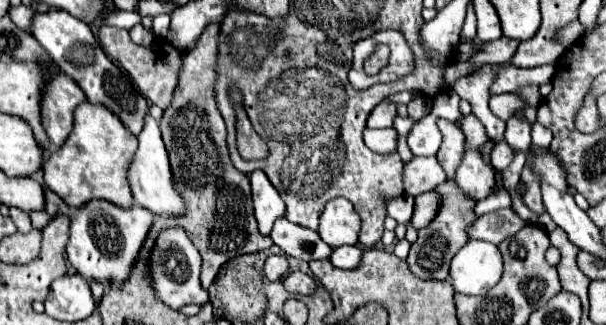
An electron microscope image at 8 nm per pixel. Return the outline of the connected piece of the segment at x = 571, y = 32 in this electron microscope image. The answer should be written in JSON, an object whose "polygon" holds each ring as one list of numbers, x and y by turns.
{"polygon":[[575,21,573,25,569,27,563,27,563,31,559,31,559,41,563,41,563,45,573,45,575,41,579,41,583,35,583,27,579,21]]}

